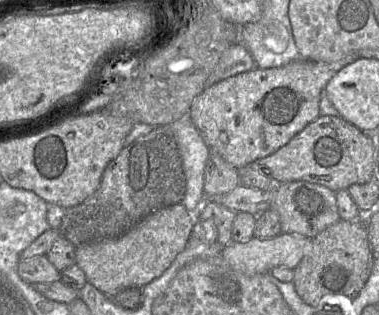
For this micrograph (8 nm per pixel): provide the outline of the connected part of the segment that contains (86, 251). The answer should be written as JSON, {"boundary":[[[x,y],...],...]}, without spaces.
{"boundary":[[[180,202],[161,208],[135,225],[120,237],[82,244],[75,249],[76,264],[83,270],[87,281],[107,296],[115,296],[129,288],[141,288],[159,277],[182,252],[191,237],[196,217]]]}

